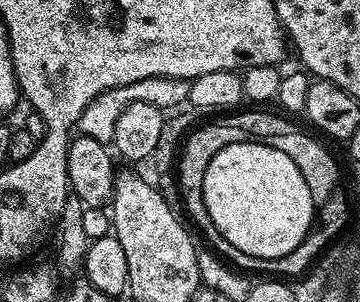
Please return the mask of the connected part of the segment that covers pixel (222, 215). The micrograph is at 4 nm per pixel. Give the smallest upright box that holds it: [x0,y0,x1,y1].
[202,138,316,260]

